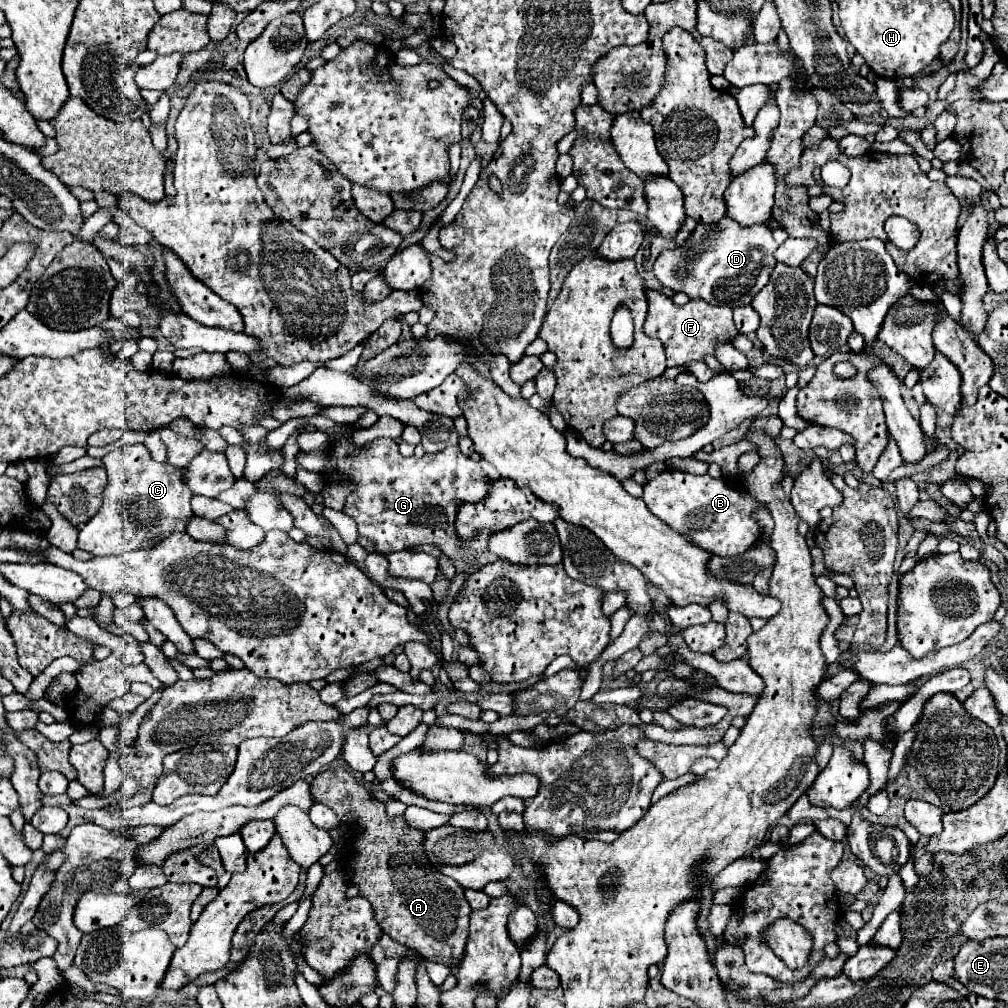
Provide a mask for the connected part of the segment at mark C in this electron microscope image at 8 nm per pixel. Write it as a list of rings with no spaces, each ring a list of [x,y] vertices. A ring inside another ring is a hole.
[[[125,445],[125,447],[119,447],[119,449],[111,451],[109,455],[103,457],[103,467],[107,469],[107,475],[109,475],[109,483],[107,483],[107,487],[105,487],[105,491],[103,491],[103,505],[101,505],[101,509],[97,511],[97,515],[79,531],[79,545],[77,545],[79,549],[83,549],[83,551],[87,551],[87,553],[91,553],[91,555],[121,555],[121,553],[139,551],[139,549],[145,549],[145,551],[147,551],[149,547],[155,547],[157,543],[161,543],[163,539],[167,539],[171,533],[185,531],[185,521],[193,515],[191,505],[189,505],[193,493],[191,493],[189,487],[183,483],[181,471],[179,471],[177,467],[173,467],[173,465],[169,465],[169,463],[155,463],[155,461],[151,459],[151,455],[149,455],[149,451],[147,451],[145,445]]]

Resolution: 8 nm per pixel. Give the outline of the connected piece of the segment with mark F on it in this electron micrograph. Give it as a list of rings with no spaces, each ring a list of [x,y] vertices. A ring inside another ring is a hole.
[[[647,289],[645,295],[649,303],[645,333],[663,341],[667,353],[667,367],[685,365],[689,361],[703,361],[707,353],[713,353],[715,343],[731,341],[739,333],[733,323],[733,313],[729,305],[709,305],[701,299],[693,299],[687,305],[675,305],[671,297],[653,289]]]

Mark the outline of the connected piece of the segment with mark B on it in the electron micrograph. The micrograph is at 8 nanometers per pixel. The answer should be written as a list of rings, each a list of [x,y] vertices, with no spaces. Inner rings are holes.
[[[665,469],[655,479],[647,481],[643,489],[643,501],[653,515],[709,553],[721,557],[743,555],[761,537],[761,529],[757,521],[753,521],[751,513],[763,505],[749,495],[743,497],[737,483],[729,477],[713,479],[709,475],[691,475],[677,469]]]

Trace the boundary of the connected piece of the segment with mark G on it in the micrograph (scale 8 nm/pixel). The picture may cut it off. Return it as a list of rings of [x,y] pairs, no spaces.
[[[377,438],[363,447],[355,447],[351,439],[341,439],[339,443],[335,443],[331,447],[327,471],[330,469],[336,473],[336,476],[347,476],[357,485],[357,489],[347,497],[343,513],[355,519],[359,535],[371,539],[381,555],[389,555],[395,551],[403,551],[403,549],[419,547],[419,545],[427,545],[427,543],[439,547],[449,559],[457,559],[457,561],[473,561],[473,559],[477,559],[479,553],[487,551],[487,539],[491,537],[491,533],[487,529],[481,529],[477,533],[477,539],[473,539],[473,541],[461,541],[455,533],[457,507],[465,501],[477,503],[479,499],[485,499],[485,495],[493,483],[483,473],[479,461],[465,457],[461,453],[459,445],[447,447],[445,451],[437,453],[426,453],[425,457],[420,459],[415,456],[401,457],[397,443],[393,439]]]

